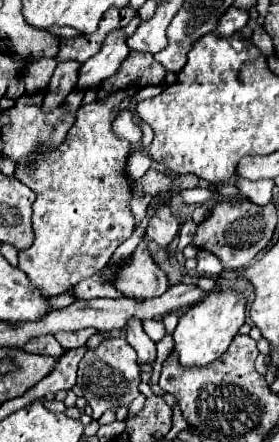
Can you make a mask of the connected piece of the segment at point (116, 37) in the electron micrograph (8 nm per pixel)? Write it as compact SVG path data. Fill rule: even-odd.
M121 29L111 31L103 41L101 51L81 65L77 87L91 89L97 87L103 79L115 75L127 53L129 49L125 49L125 35L121 33Z

